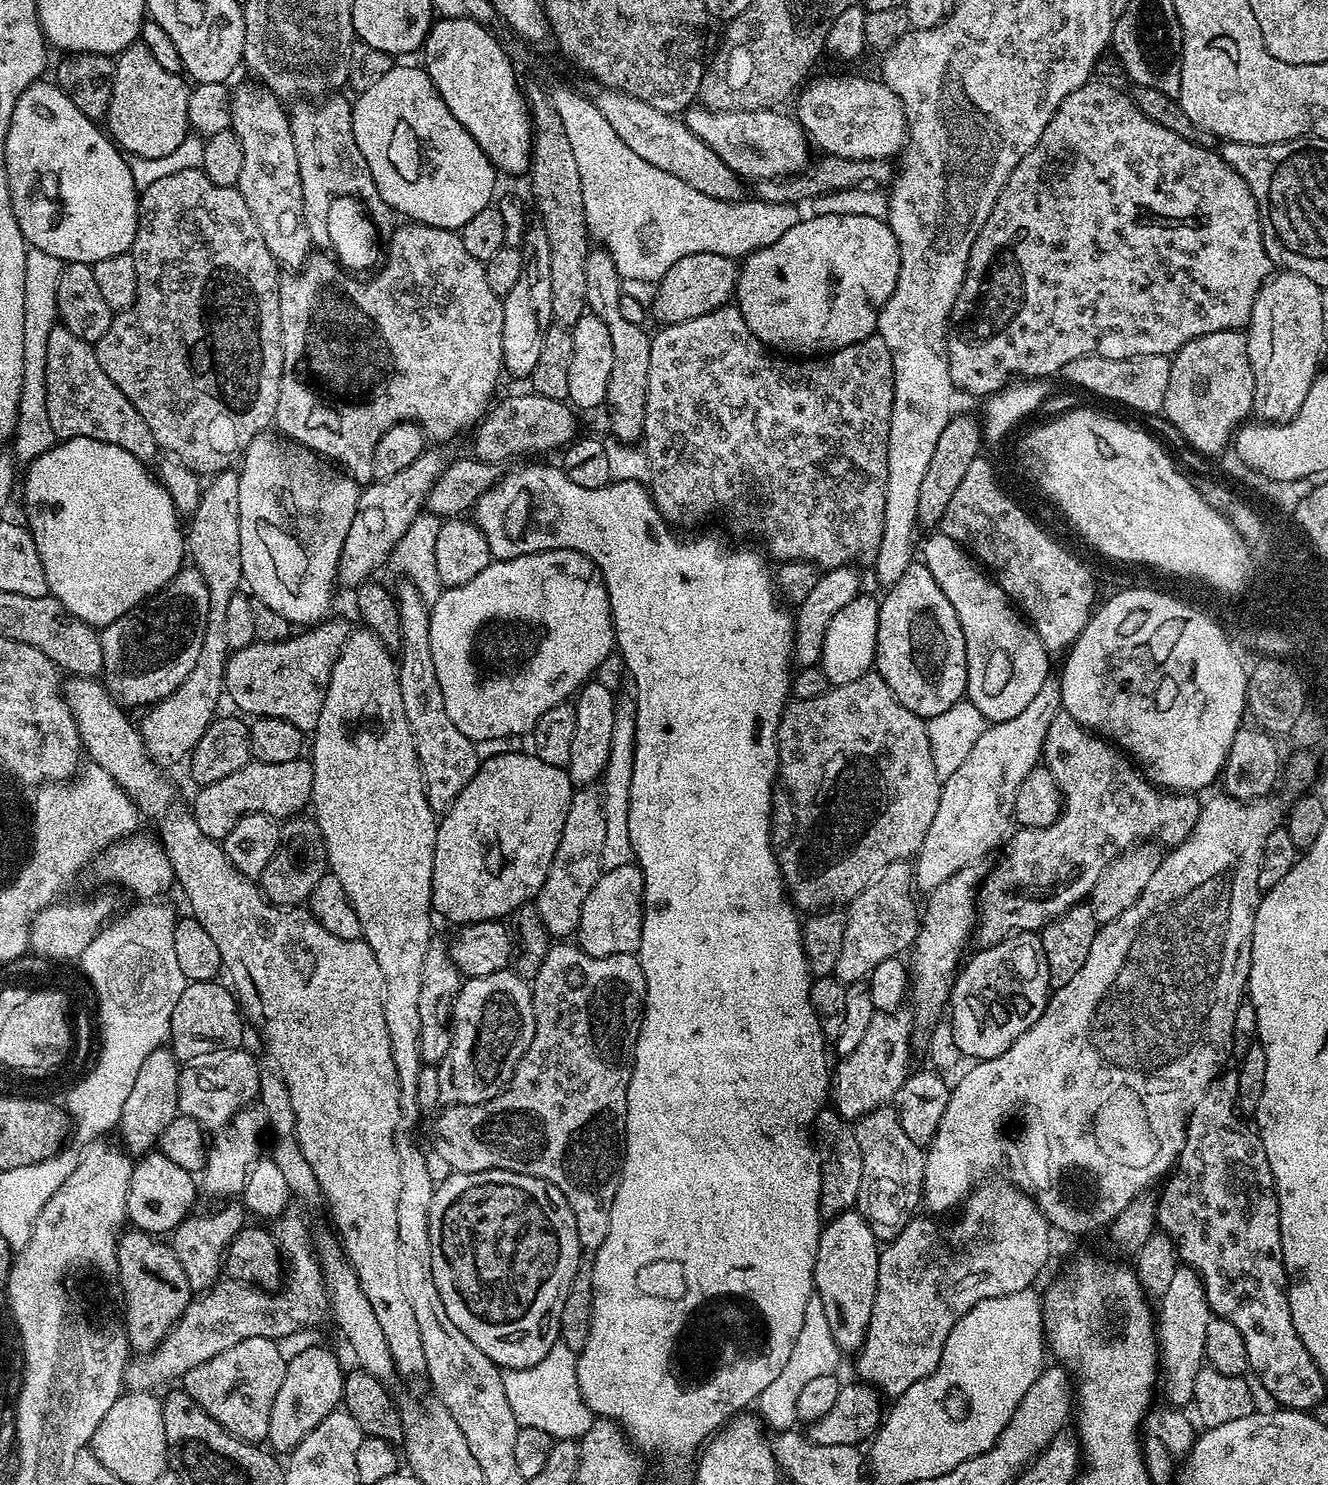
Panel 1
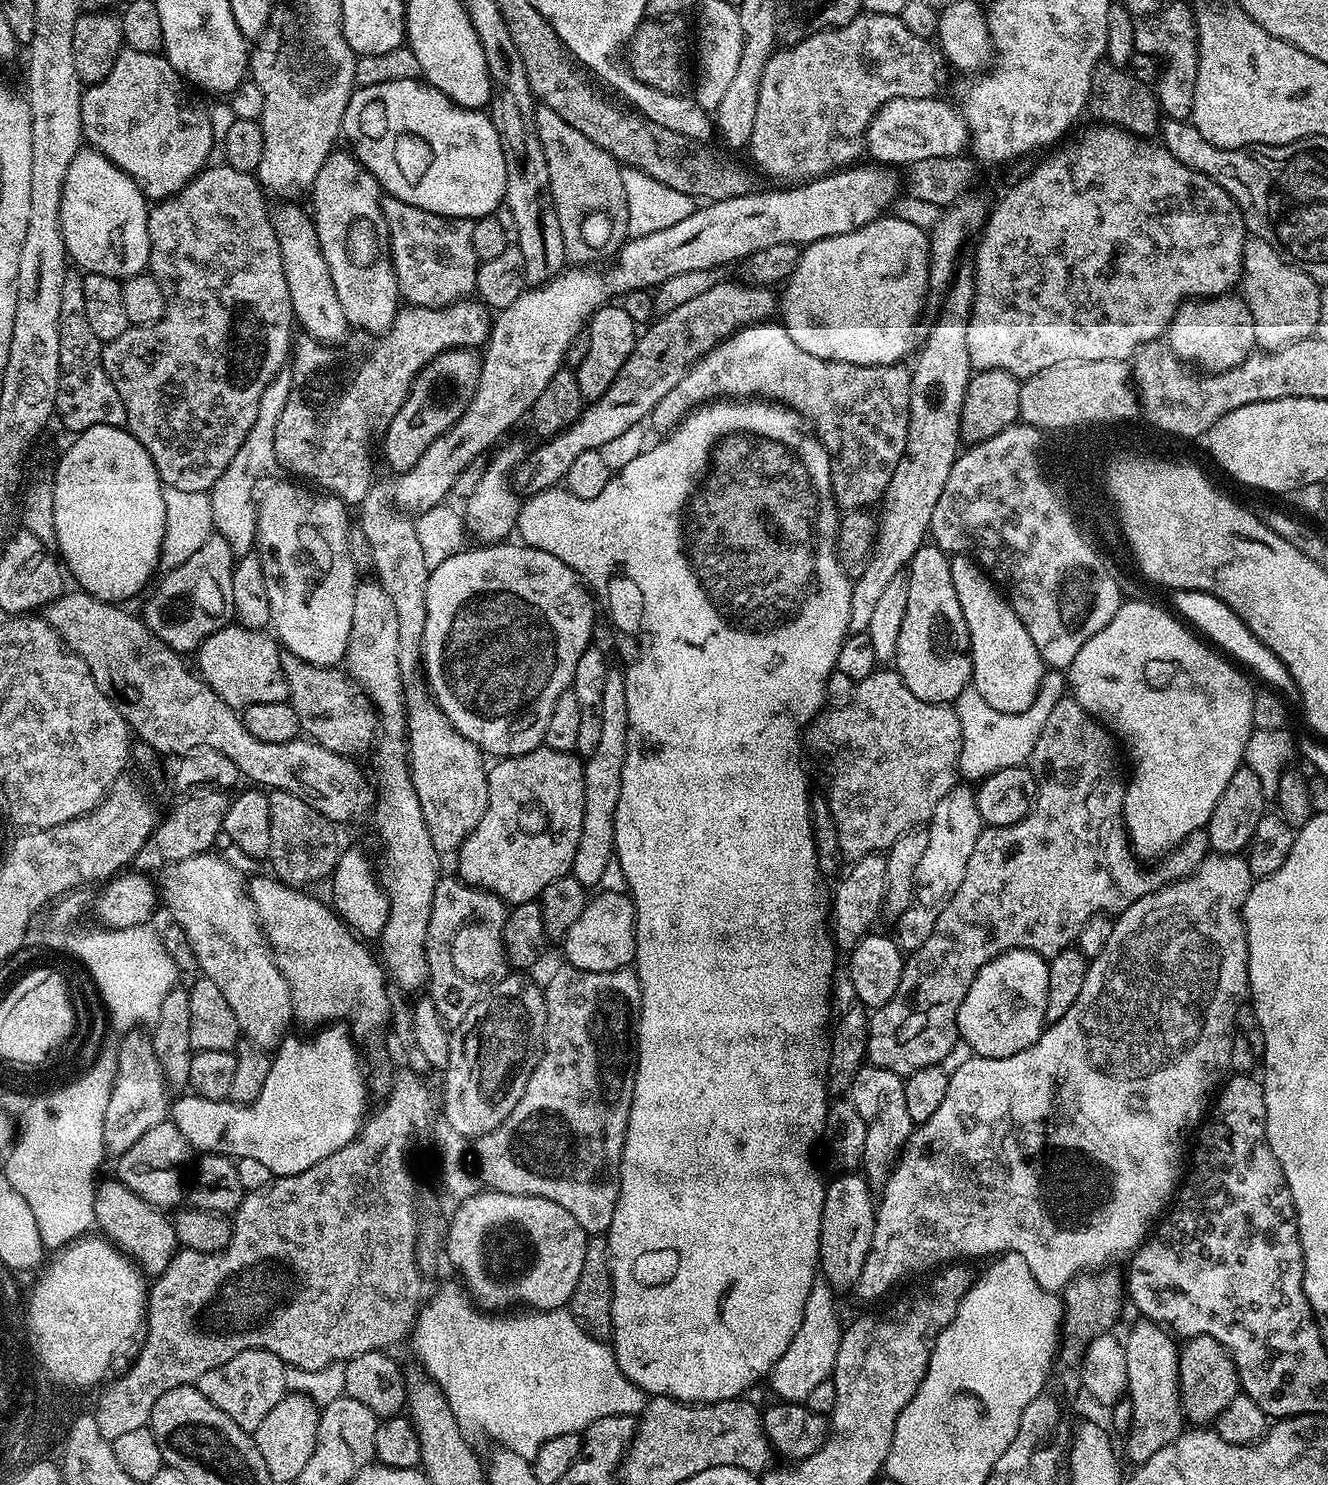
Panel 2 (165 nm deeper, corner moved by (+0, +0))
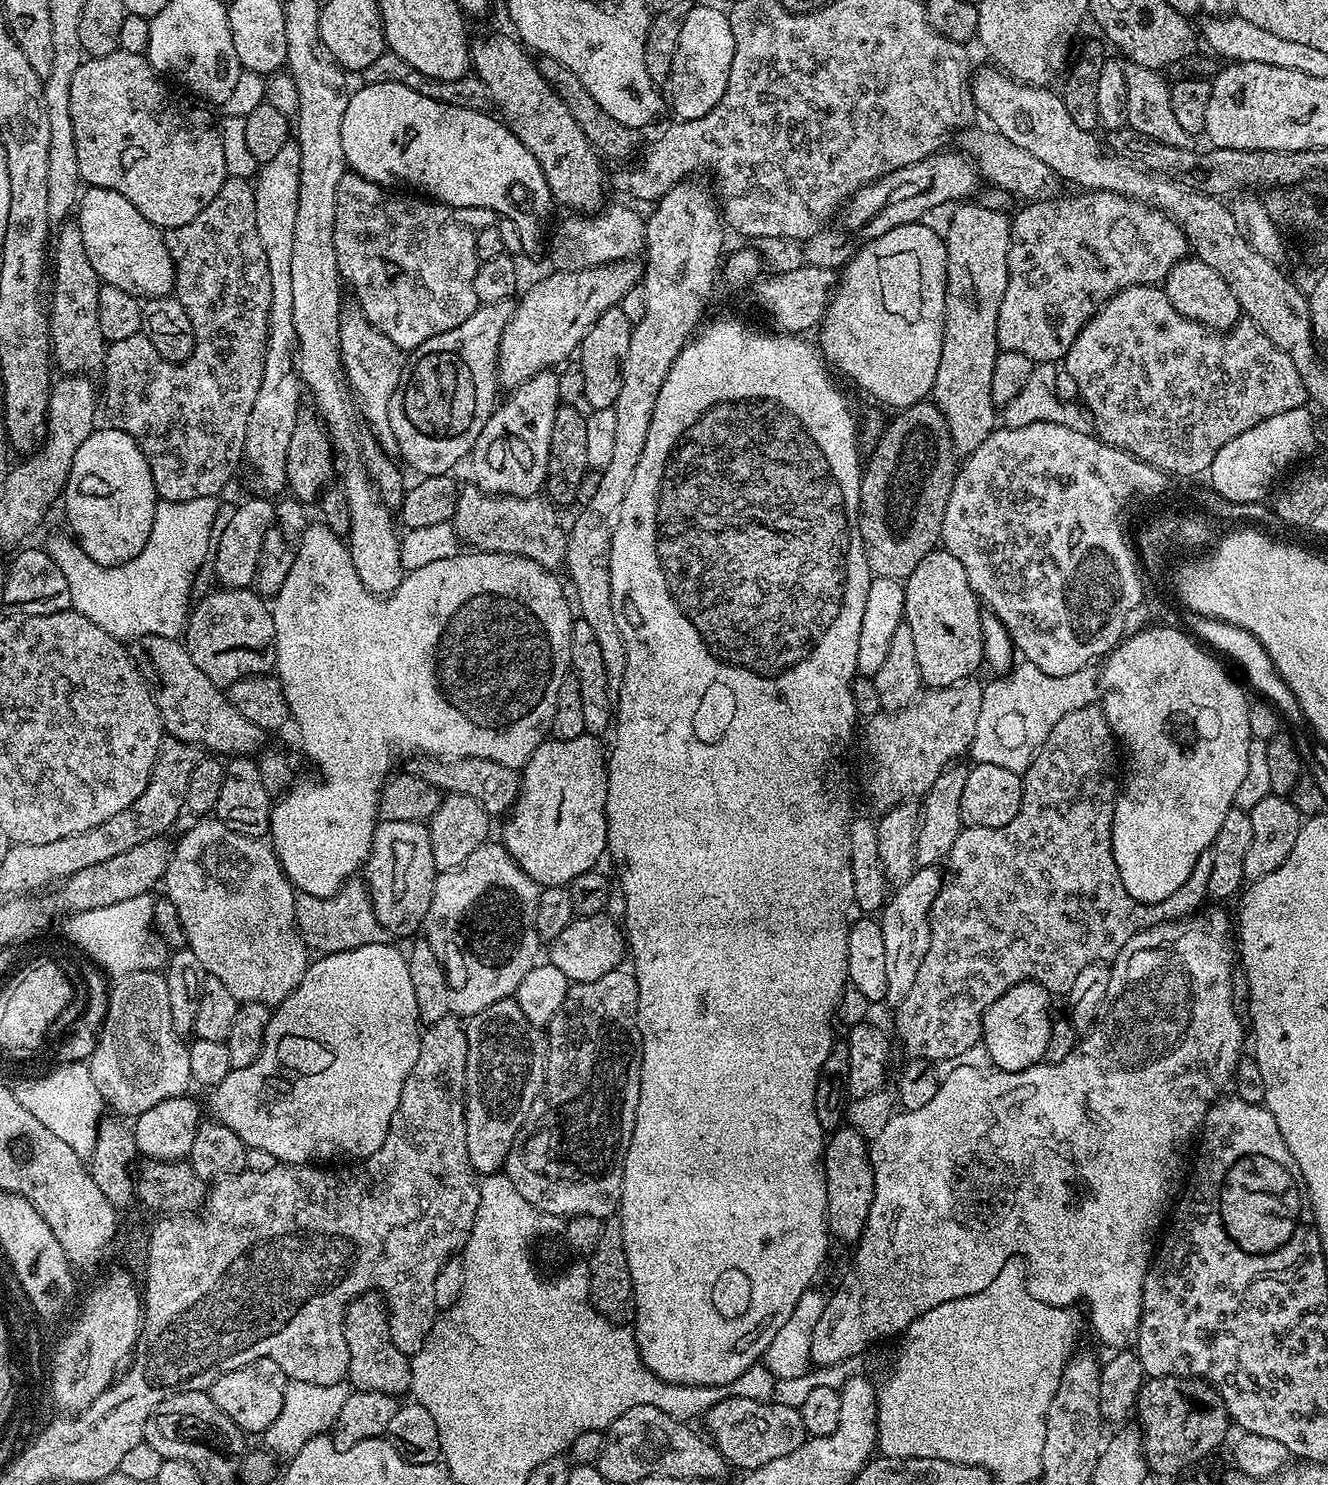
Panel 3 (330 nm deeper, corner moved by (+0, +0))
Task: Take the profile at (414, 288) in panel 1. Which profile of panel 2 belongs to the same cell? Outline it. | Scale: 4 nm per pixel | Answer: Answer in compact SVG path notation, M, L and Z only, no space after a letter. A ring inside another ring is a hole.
M465 298L444 308L401 307L387 332L365 339L368 341L364 344L364 357L361 360L343 360L332 353L335 351L329 345L321 344L307 334L301 335L301 340L295 341L290 352L290 396L278 418L278 426L274 429L277 465L301 476L296 477L301 481L311 482L325 493L337 496L345 504L358 506L366 498L374 480L372 460L368 457L368 432L388 427L394 414L398 414L402 402L406 402L416 376L435 356L451 348L483 345L488 339L489 331L489 309L475 299Z

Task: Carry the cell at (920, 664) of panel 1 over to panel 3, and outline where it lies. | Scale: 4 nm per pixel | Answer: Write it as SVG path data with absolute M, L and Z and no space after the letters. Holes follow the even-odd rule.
M937 550L926 554L918 566L903 581L904 586L904 618L903 623L910 626L910 634L914 634L914 650L918 657L920 679L929 689L948 688L951 684L959 684L976 674L980 664L985 663L984 639L982 638L982 604L976 591L966 578L966 570L962 570L962 562L954 558L954 554Z

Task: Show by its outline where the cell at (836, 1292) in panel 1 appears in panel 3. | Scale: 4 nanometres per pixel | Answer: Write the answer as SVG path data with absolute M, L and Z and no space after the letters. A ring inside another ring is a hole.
M841 1126L827 1137L824 1146L828 1230L840 1240L859 1241L874 1202L874 1170L868 1157L869 1141L857 1128Z

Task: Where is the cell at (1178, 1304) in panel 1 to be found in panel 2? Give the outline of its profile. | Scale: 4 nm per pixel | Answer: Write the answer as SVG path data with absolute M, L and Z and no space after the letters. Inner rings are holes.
M1137 1319L1137 1324L1123 1337L1126 1354L1126 1398L1132 1404L1132 1427L1127 1433L1128 1456L1133 1465L1145 1464L1162 1446L1170 1446L1185 1431L1184 1407L1180 1401L1180 1349L1177 1341L1153 1320Z

